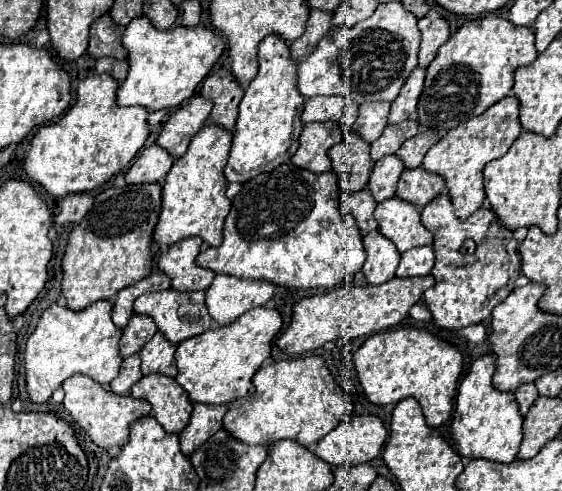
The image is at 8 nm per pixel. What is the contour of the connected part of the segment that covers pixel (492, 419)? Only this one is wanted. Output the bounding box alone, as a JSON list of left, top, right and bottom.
[450,354,522,464]

